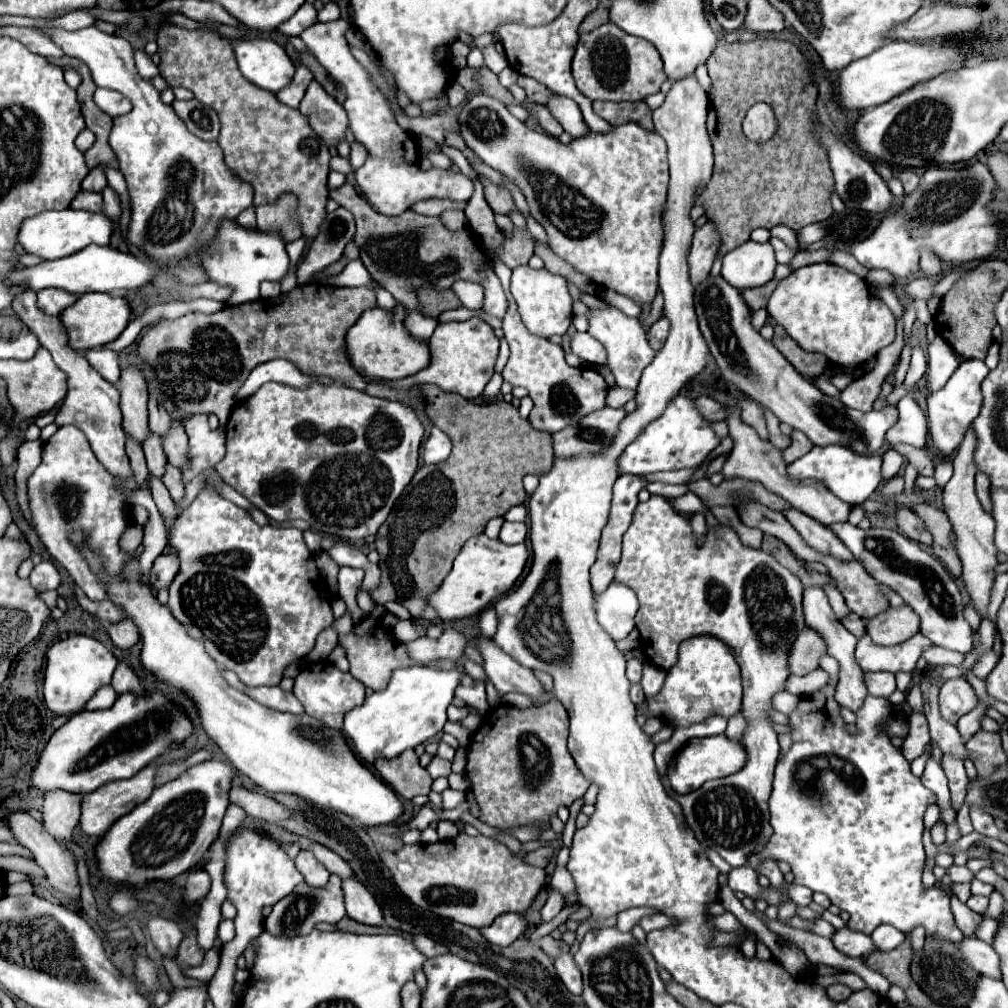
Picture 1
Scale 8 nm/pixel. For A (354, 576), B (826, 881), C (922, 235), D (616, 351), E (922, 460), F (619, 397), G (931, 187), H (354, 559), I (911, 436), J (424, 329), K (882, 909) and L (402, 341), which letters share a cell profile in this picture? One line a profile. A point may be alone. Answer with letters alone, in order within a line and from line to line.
A
B K
C G
D
E
F
H
I
J
L

